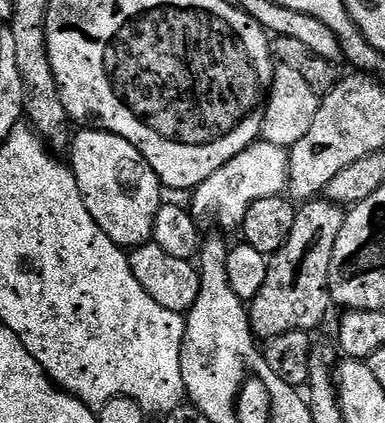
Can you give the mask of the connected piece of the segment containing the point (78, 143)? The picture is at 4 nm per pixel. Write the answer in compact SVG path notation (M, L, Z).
M79 130L72 139L70 167L94 221L123 249L147 244L155 234L157 211L164 193L153 169L128 141L100 130Z

